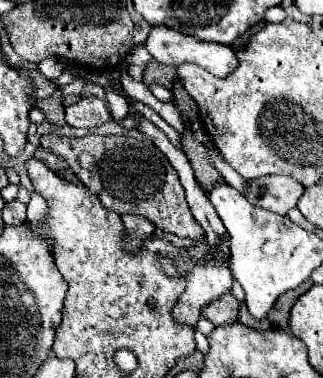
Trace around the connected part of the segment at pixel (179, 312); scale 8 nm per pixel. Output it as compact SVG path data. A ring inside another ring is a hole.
M224 234L224 240L212 248L212 256L186 274L186 288L172 310L178 322L196 326L202 306L230 290L234 278L226 264L228 242L228 234Z

